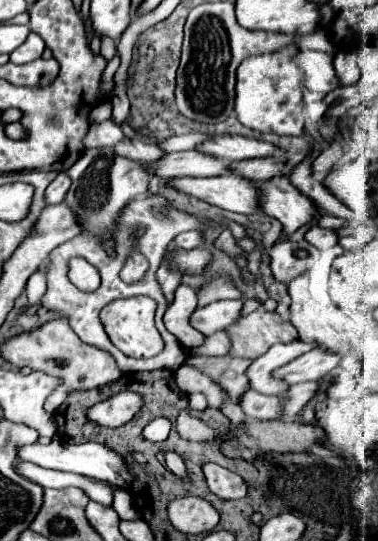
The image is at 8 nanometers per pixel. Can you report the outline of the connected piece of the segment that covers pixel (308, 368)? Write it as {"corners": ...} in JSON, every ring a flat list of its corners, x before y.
{"corners":[[313,348,303,356,291,360,289,364,277,368,275,378,283,380,287,386,293,386,309,380,319,380,325,374,329,374,337,364,339,364,339,356,327,354,321,348]]}

